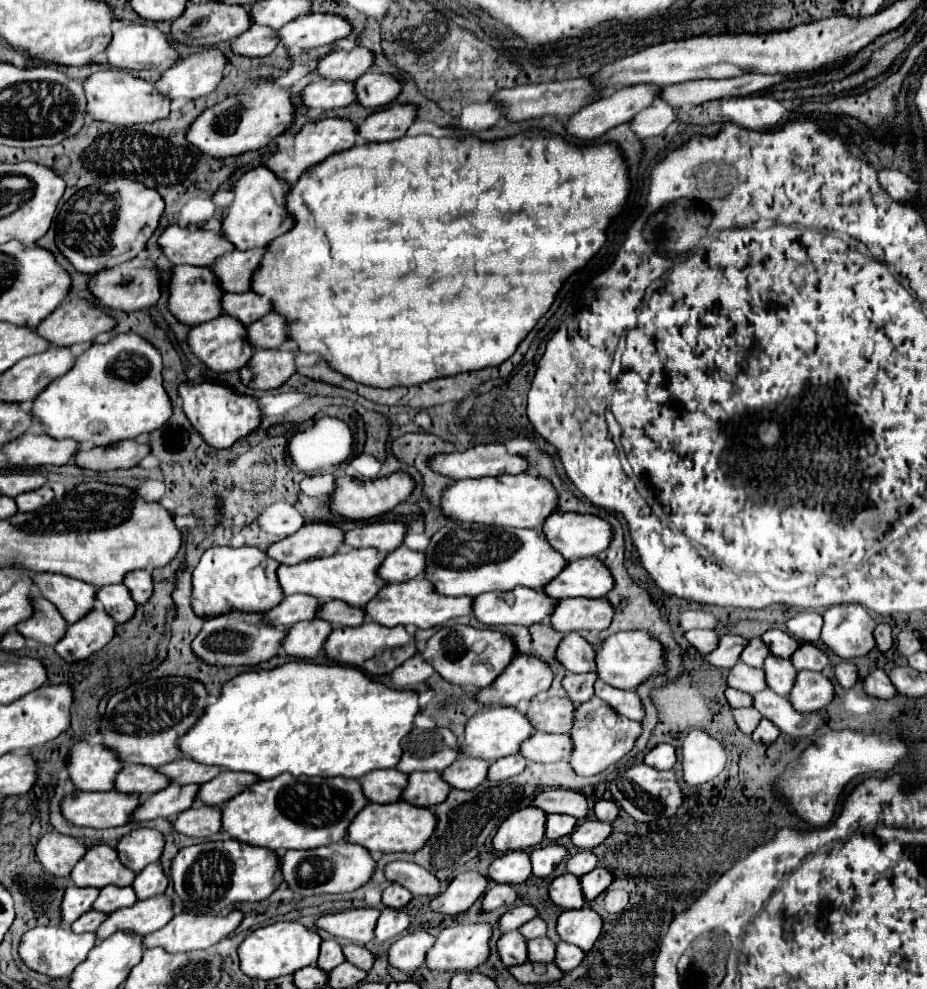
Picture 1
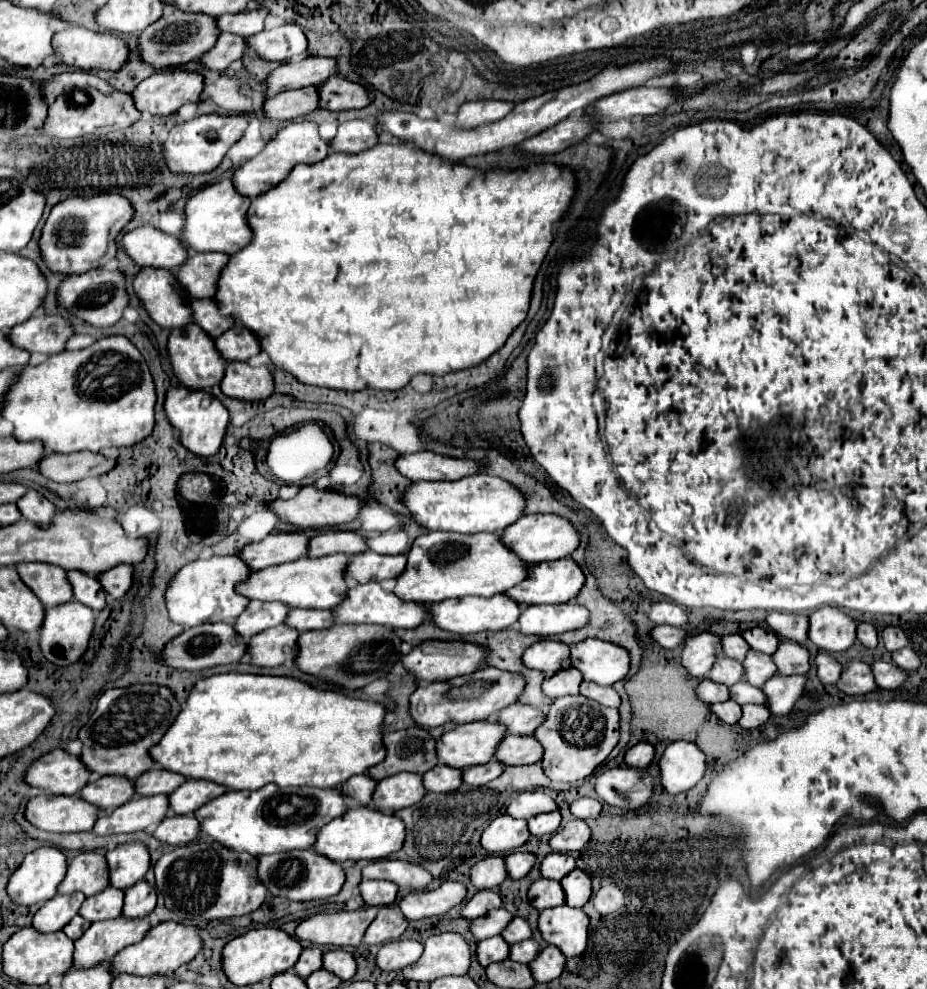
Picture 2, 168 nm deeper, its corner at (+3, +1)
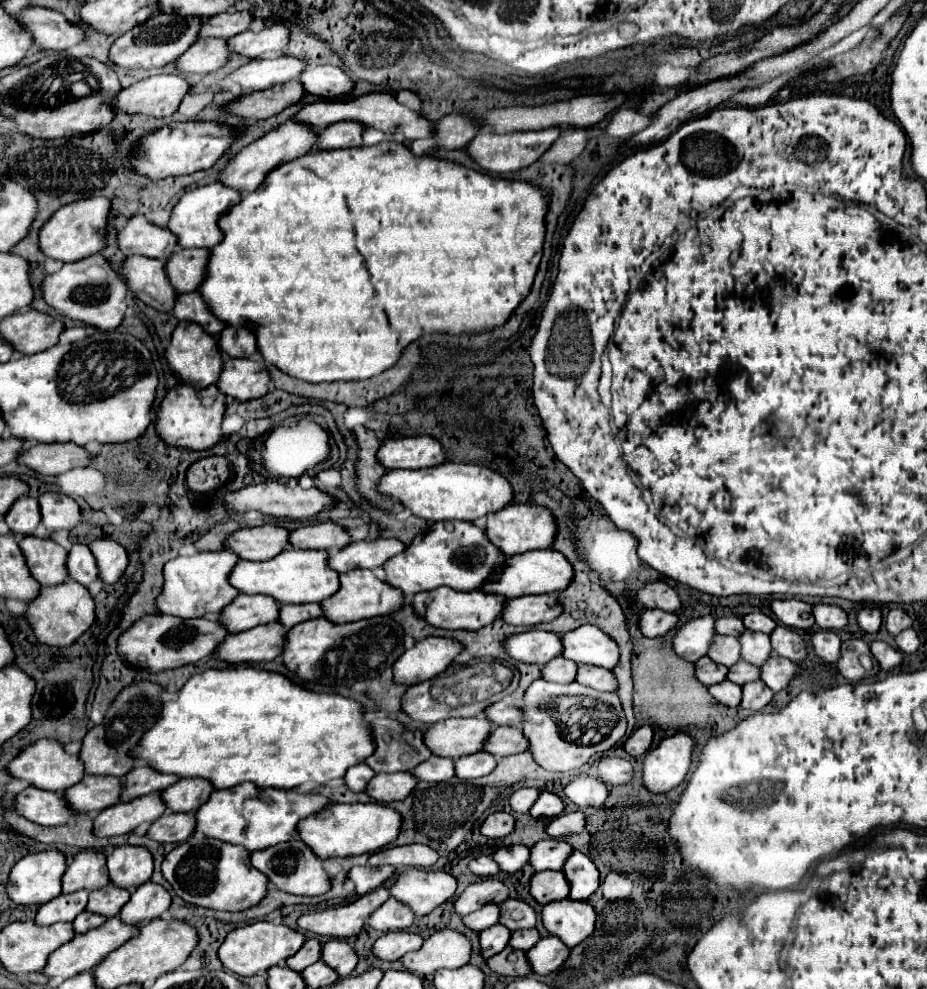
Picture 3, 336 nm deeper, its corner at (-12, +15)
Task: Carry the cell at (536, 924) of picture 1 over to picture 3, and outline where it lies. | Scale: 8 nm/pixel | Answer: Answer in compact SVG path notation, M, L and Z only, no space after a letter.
M508 898L506 902L500 904L502 914L500 914L500 924L504 924L506 928L514 930L524 930L524 928L532 928L536 924L536 912L532 906L528 906L522 900L514 900Z

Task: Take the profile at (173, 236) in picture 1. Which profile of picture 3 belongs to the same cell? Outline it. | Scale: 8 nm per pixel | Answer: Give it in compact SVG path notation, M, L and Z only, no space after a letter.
M136 214L128 224L118 232L120 250L126 256L142 254L150 258L168 260L168 256L178 248L178 238L174 232L168 232L166 226L156 226L146 220L144 214Z

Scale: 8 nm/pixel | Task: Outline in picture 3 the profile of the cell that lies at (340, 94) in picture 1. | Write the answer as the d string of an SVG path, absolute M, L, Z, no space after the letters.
M298 80L276 84L268 90L258 90L248 96L242 96L228 104L228 110L252 120L262 120L280 114L284 108L302 102L306 96L304 86Z

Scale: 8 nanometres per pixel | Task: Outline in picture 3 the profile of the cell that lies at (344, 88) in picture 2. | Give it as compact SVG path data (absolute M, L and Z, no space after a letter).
M316 66L306 68L298 78L308 94L316 94L324 100L336 100L342 96L350 96L356 82L336 66Z

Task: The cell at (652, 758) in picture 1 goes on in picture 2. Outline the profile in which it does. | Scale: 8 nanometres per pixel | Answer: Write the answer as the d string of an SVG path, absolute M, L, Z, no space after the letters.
M639 742L625 752L625 764L631 768L647 768L653 760L653 746L647 742Z

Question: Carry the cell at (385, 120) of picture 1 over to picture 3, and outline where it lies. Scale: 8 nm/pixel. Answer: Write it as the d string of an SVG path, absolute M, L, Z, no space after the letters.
M348 120L348 122L336 122L330 124L320 132L320 140L316 144L316 150L332 150L332 148L350 148L350 146L360 146L362 144L362 134L366 126Z

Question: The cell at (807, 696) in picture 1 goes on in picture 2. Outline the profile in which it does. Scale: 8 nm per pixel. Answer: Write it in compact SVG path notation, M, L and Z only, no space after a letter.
M773 674L763 686L763 694L767 696L767 708L775 716L789 714L795 702L801 698L805 690L805 676L781 676Z

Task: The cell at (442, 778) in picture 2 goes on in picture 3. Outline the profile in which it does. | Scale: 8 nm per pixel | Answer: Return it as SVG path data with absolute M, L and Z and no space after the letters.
M432 756L424 764L418 764L412 774L420 782L446 782L454 776L454 760L452 758L442 758L442 756Z

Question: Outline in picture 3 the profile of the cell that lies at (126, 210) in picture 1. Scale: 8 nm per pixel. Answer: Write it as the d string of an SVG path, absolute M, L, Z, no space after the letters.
M104 196L82 198L62 206L56 214L52 214L48 224L44 224L40 230L42 252L62 262L76 262L86 256L102 252L106 248L106 224L110 210L112 210L112 200Z

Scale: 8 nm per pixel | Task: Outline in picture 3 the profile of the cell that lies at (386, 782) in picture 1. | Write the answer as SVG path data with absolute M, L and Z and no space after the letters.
M358 764L358 766L352 766L348 768L344 780L346 780L346 786L352 790L352 792L364 792L366 784L374 778L374 770L368 766L368 764Z

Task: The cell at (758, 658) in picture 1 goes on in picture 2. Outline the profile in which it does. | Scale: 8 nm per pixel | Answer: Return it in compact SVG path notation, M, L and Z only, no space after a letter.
M729 634L729 636L721 636L721 648L723 648L725 656L743 660L749 650L749 644L743 640L741 634Z

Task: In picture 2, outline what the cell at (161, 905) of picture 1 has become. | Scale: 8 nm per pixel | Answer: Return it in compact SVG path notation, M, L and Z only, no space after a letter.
M119 916L105 922L93 922L89 930L79 940L75 940L71 970L93 968L109 962L125 946L143 940L149 928L147 916L135 920Z

